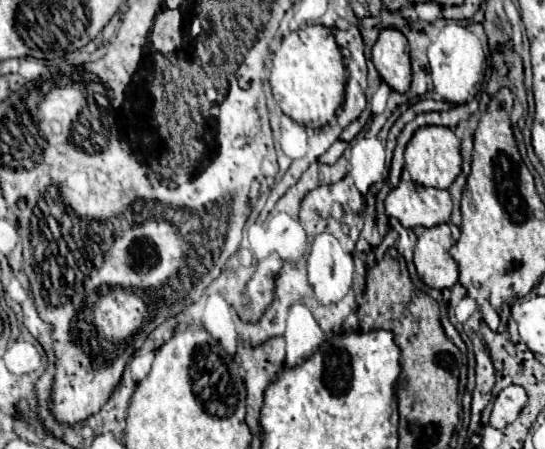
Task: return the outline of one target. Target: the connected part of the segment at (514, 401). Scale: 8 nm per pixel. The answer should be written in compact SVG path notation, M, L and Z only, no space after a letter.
M521 385L505 387L493 403L489 425L495 429L503 429L509 423L513 423L517 419L517 415L521 413L525 401L527 401L527 395L525 395L525 389Z

